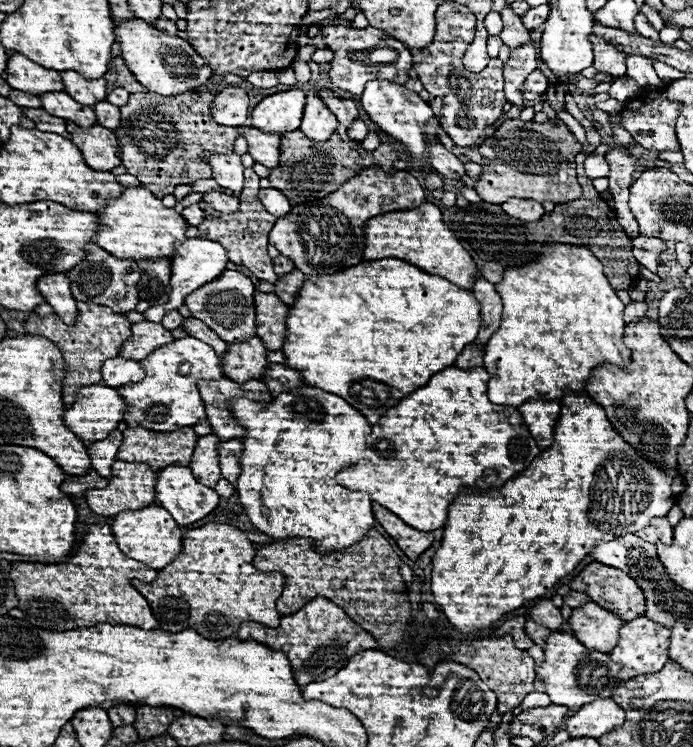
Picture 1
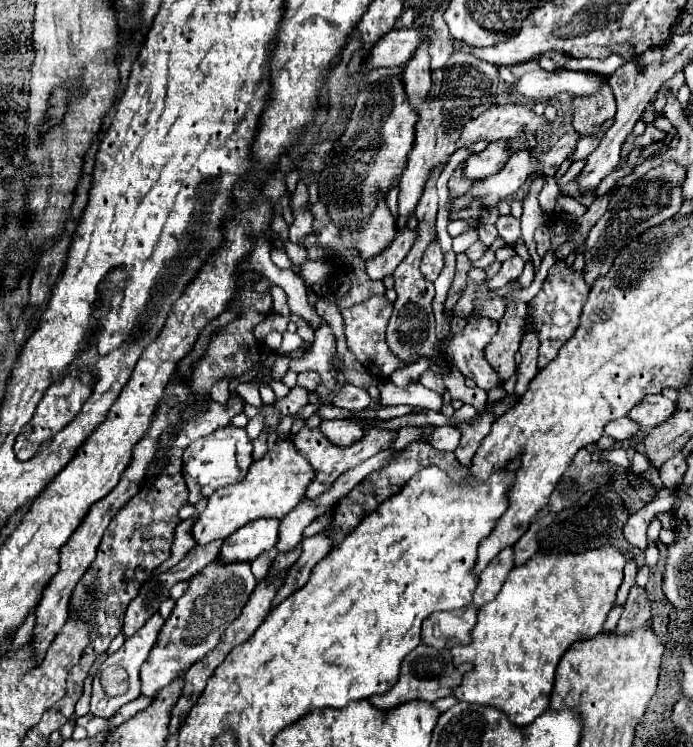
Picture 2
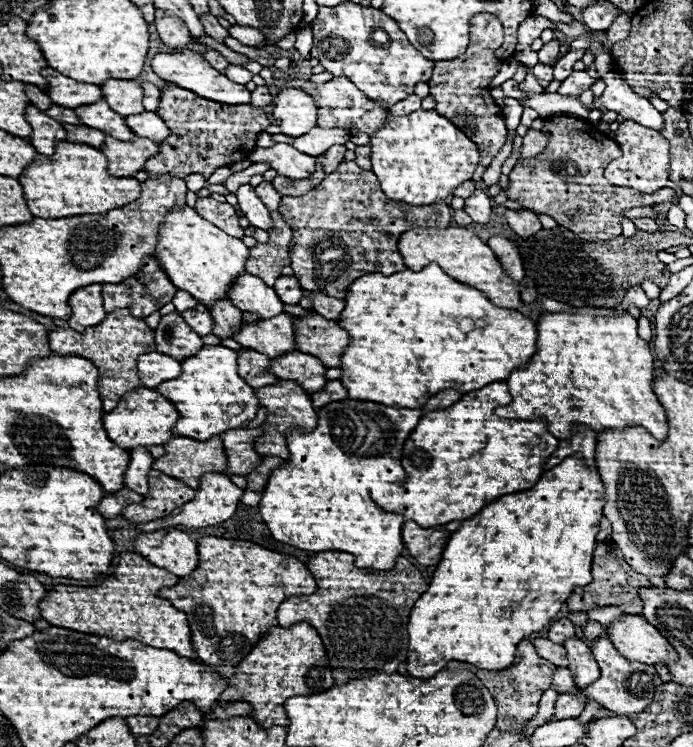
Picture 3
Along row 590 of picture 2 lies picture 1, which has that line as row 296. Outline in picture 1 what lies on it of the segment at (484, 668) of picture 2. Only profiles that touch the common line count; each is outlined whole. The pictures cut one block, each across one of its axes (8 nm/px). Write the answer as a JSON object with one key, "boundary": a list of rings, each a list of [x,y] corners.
{"boundary":[[[548,242],[544,244],[544,248],[538,252],[538,258],[532,262],[526,262],[524,266],[514,266],[514,268],[506,268],[502,282],[496,284],[496,290],[502,298],[502,322],[500,328],[492,334],[490,342],[486,344],[484,350],[484,368],[490,374],[490,386],[488,386],[488,398],[492,404],[504,404],[504,406],[514,406],[518,408],[524,400],[558,400],[560,396],[564,396],[564,390],[572,390],[572,392],[582,392],[584,384],[588,382],[588,378],[592,376],[592,370],[598,364],[616,364],[616,366],[628,366],[630,362],[630,350],[624,346],[622,342],[622,334],[624,334],[624,304],[618,300],[614,288],[608,284],[604,272],[602,272],[602,264],[600,260],[584,246],[574,246],[574,244],[560,244],[560,242]]]}

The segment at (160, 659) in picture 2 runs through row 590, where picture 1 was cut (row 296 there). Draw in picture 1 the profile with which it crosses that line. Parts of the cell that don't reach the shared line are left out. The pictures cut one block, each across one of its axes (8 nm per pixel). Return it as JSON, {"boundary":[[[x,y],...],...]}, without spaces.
{"boundary":[[[224,270],[214,282],[208,282],[186,296],[184,304],[190,314],[202,320],[208,328],[212,328],[224,342],[242,342],[250,336],[256,336],[254,324],[254,284],[248,276],[236,270]]]}

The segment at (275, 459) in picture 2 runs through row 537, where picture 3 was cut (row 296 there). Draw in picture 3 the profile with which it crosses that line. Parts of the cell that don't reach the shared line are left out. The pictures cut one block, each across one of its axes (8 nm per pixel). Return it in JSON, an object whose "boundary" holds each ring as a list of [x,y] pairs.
{"boundary":[[[184,206],[184,210],[172,210],[172,214],[168,214],[164,230],[160,230],[160,254],[154,254],[154,258],[178,290],[190,292],[198,304],[212,306],[216,300],[228,298],[232,282],[246,272],[248,254],[240,238],[224,234],[214,224],[206,222],[194,208]]]}

